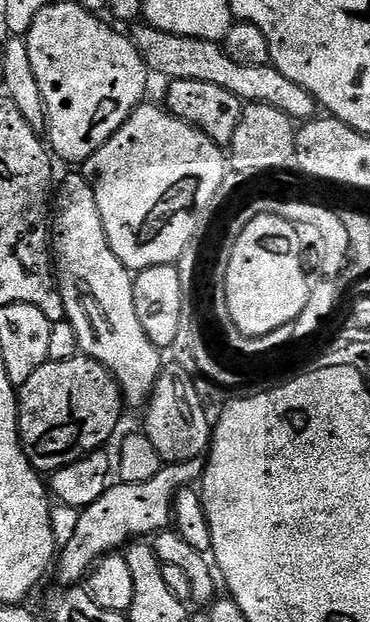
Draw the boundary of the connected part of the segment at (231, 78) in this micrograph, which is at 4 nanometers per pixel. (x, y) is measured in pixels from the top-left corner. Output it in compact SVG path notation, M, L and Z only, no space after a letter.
M147 23L137 24L133 29L136 30L131 30L130 36L136 50L155 76L157 73L168 81L198 79L198 83L215 83L217 87L230 91L230 95L239 101L250 105L269 105L296 123L311 121L317 116L318 106L314 95L298 87L298 83L290 83L290 79L286 79L286 75L282 75L282 71L275 69L271 63L262 67L242 67L242 63L234 63L234 59L226 55L221 42L174 35Z

